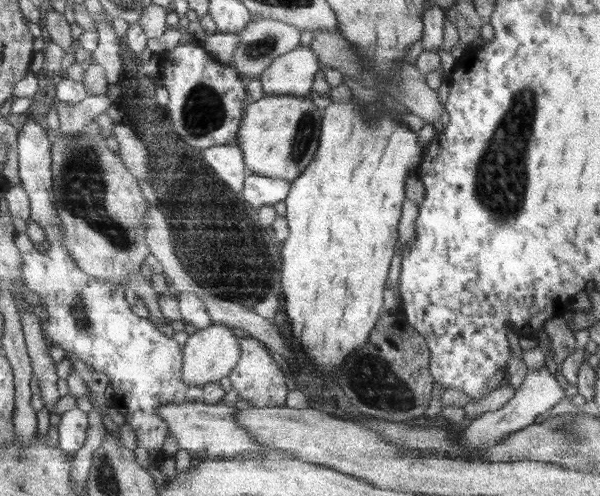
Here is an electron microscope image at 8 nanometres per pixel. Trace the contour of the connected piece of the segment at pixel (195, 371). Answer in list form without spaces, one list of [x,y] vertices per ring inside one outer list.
[[[212,324],[202,331],[190,330],[189,337],[183,347],[184,383],[190,387],[202,387],[208,383],[219,382],[239,364],[241,354],[240,338],[226,325]]]

